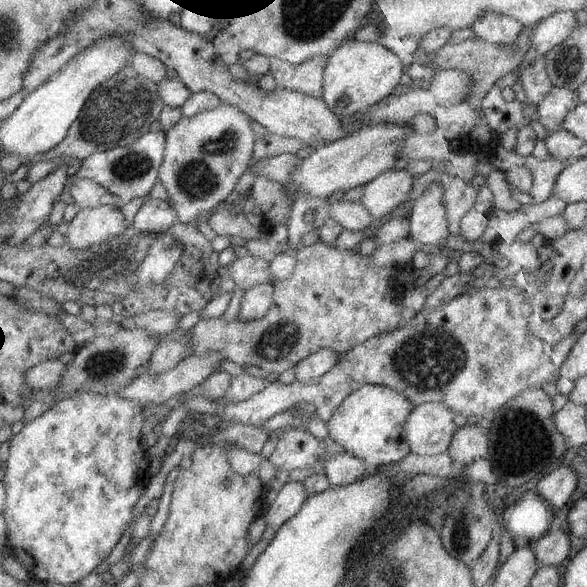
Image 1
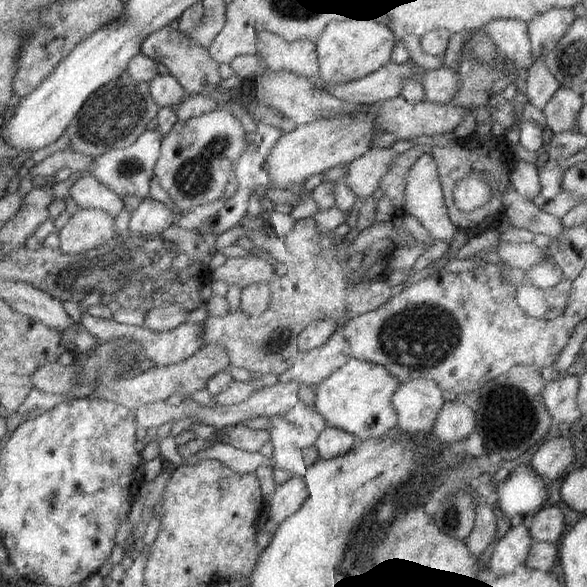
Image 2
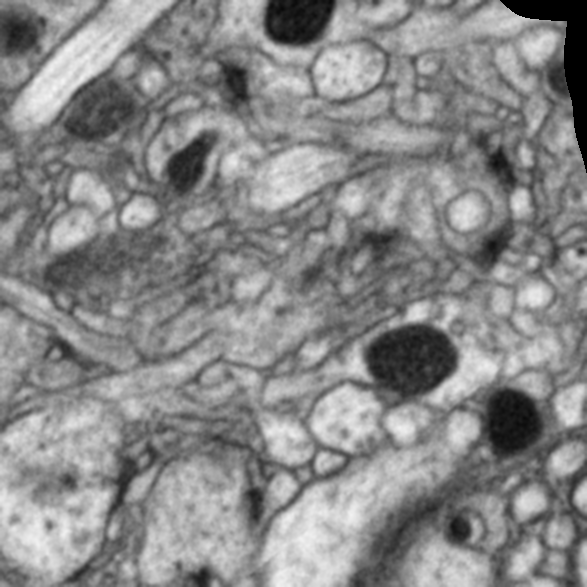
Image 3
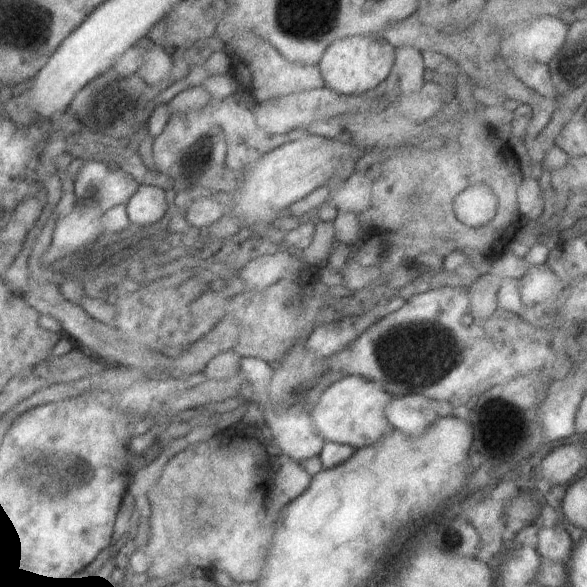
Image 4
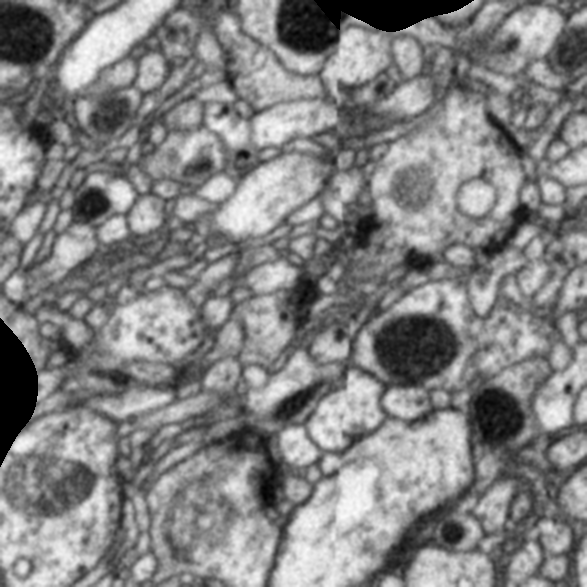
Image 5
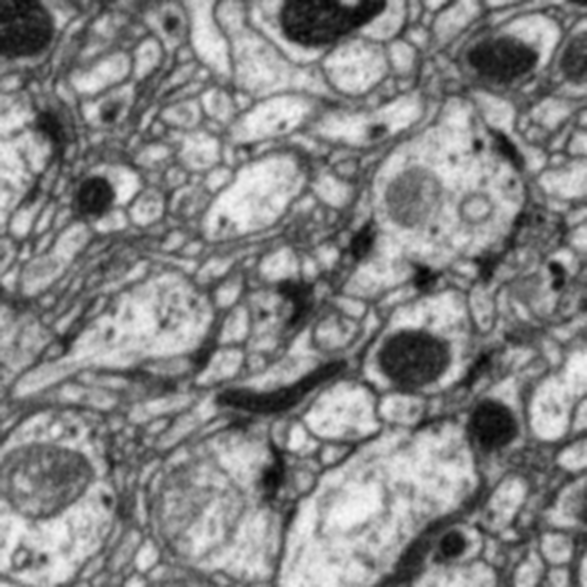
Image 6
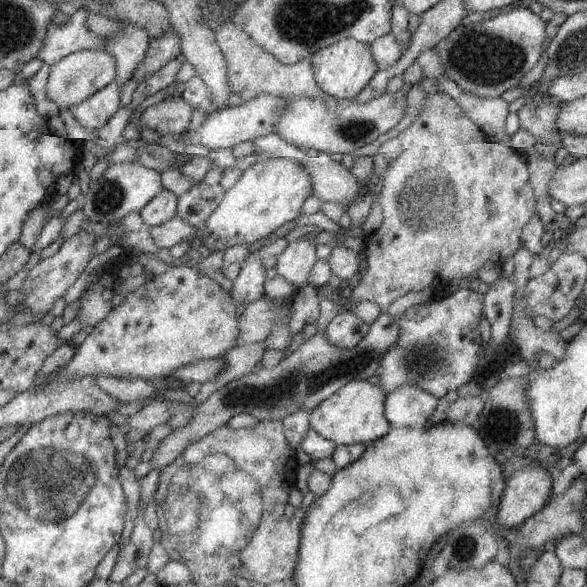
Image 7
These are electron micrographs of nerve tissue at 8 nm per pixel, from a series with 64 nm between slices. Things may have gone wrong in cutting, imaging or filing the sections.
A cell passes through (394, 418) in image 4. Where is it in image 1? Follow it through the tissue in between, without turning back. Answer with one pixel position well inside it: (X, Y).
(430, 429)

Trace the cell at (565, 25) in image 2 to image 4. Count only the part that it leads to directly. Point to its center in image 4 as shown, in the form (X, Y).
(538, 40)

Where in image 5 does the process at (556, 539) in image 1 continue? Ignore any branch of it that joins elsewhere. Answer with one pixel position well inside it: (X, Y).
(556, 537)

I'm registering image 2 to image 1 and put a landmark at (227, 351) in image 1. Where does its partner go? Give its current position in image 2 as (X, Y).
(223, 352)

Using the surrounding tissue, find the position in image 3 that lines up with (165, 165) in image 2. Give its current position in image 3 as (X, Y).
(155, 160)

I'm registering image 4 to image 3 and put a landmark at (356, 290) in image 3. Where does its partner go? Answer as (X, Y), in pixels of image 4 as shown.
(364, 282)

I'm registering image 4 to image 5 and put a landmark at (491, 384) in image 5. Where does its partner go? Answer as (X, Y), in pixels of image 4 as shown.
(491, 393)

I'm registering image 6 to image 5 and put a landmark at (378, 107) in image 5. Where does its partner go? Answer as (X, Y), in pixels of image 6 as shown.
(378, 116)

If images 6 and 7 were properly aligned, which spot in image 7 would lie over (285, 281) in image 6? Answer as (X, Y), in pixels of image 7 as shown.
(297, 282)

